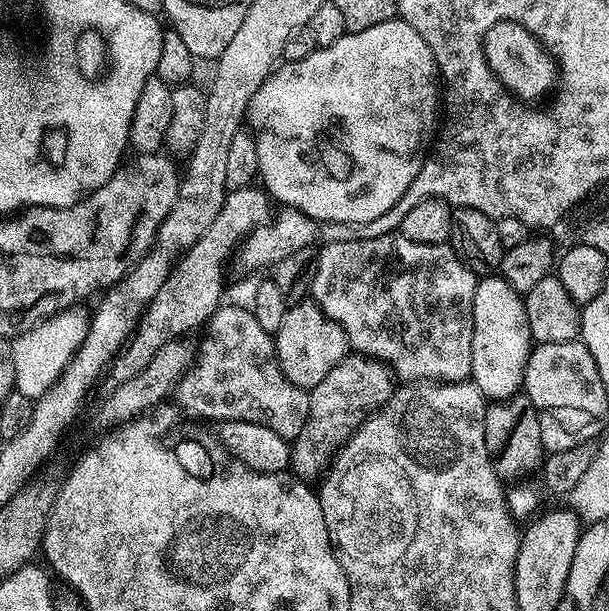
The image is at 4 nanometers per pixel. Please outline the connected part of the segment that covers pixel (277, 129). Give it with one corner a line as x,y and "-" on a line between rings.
396,17
389,21
381,21
381,25
373,25
364,31
353,31
342,35
337,41
333,41
333,45
320,47
301,61
284,62
276,66
271,76
257,89
257,93
253,93
251,104
247,107
245,123
248,128
255,127
251,129
254,131
255,148
257,149
258,178
261,180
262,190
266,191
274,202
276,199
283,207
292,207
295,211
305,213
320,225
326,225
326,223
328,225
336,223
362,225
362,223
371,223
374,219
381,218
382,215
390,216
393,205
401,201
401,193
409,189
413,177
417,177
423,160
429,154
433,136
437,131
435,118
438,115
440,118
441,76
439,66
435,63
429,45
425,45
421,33
417,33
417,29
413,29
413,25
409,25
404,19

